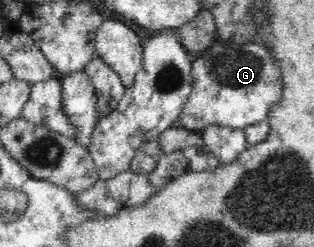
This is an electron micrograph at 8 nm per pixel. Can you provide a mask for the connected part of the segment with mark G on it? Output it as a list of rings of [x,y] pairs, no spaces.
[[[216,40],[204,52],[194,55],[191,69],[192,90],[182,109],[184,128],[202,132],[212,125],[244,129],[268,118],[269,108],[281,95],[276,62],[262,44]]]

